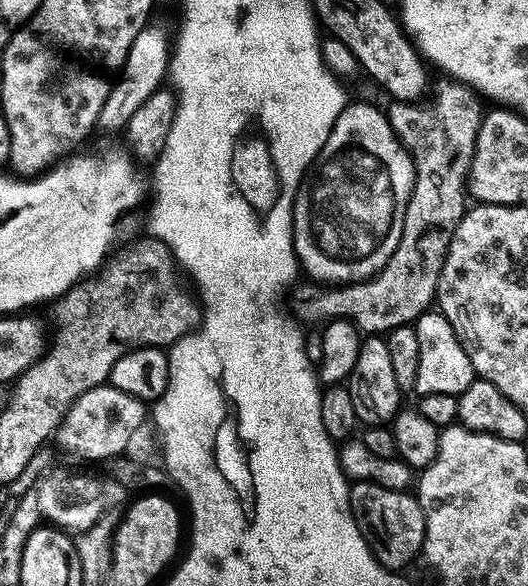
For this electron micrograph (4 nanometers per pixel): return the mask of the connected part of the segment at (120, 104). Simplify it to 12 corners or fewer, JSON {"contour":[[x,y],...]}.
{"contour":[[146,25],[135,37],[98,124],[128,128],[166,82],[171,37]]}

